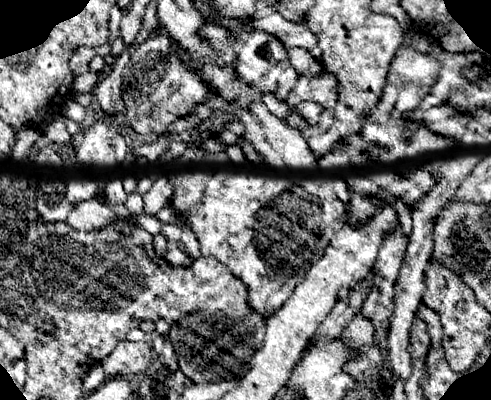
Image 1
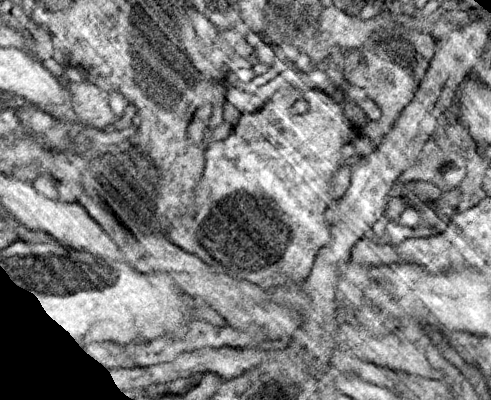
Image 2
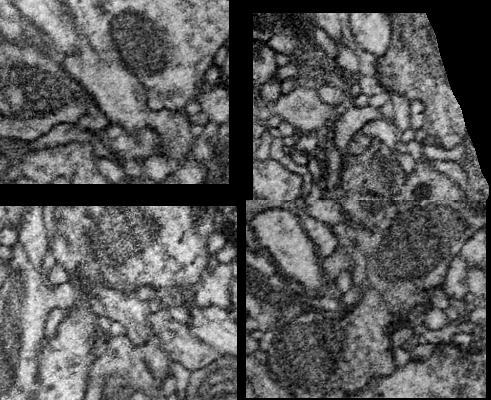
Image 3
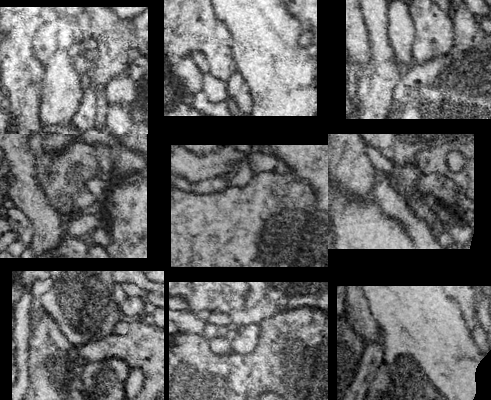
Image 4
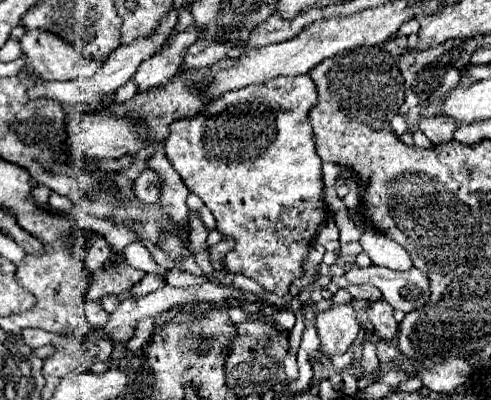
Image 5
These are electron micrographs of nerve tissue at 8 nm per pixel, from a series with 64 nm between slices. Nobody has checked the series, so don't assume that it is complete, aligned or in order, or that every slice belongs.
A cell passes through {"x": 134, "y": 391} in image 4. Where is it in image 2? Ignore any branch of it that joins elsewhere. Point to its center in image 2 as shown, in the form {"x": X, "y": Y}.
{"x": 202, "y": 25}

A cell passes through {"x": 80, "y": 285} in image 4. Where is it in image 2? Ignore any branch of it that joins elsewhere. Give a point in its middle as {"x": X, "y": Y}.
{"x": 294, "y": 14}

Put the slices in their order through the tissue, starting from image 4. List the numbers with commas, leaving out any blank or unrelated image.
4, 2, 1, 5, 3

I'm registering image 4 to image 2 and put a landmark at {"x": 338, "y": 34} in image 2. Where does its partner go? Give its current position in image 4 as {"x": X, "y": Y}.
{"x": 52, "y": 240}

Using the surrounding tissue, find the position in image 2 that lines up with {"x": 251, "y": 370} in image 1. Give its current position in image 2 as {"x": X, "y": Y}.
{"x": 112, "y": 227}

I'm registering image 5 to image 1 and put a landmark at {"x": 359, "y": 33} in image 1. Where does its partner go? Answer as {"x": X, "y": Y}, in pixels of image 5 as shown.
{"x": 50, "y": 288}

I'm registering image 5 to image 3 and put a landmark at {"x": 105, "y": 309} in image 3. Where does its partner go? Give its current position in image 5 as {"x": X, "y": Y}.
{"x": 128, "y": 305}

